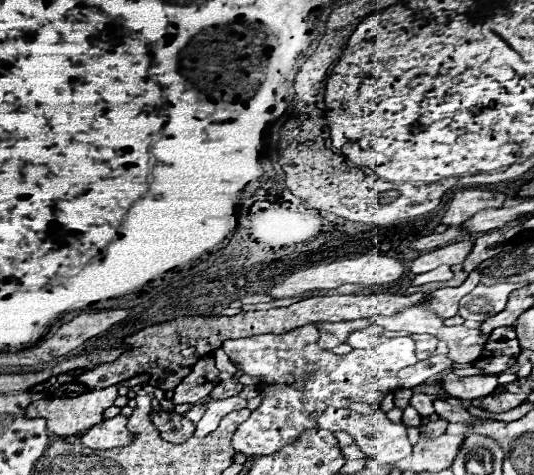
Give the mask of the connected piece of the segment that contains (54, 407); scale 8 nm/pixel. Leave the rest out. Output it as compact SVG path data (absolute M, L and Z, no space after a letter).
M141 374L123 382L123 384L115 384L115 386L101 388L101 390L91 390L87 394L81 394L81 396L75 396L74 398L44 398L36 401L36 406L31 404L27 408L27 416L31 416L31 418L35 418L35 416L43 417L46 420L48 431L55 436L61 436L61 438L71 436L71 434L83 434L91 426L95 426L103 420L103 410L113 406L115 398L117 398L117 392L119 392L119 386L129 386L131 388L131 386L147 384L149 379L149 374Z

